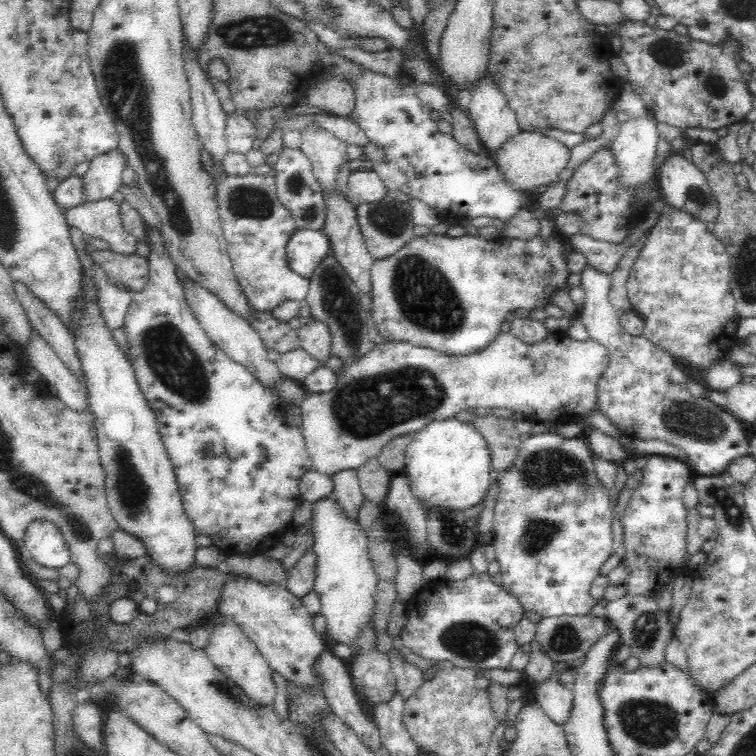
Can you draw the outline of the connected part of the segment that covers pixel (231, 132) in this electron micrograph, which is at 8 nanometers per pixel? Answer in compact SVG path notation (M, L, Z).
M240 110L226 117L225 139L230 151L243 155L259 143L255 126Z

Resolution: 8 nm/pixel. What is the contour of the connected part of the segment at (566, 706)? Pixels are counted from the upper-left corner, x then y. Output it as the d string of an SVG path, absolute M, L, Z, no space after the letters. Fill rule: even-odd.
M558 673L550 675L548 680L536 683L534 688L537 703L552 722L563 725L573 705L573 691L560 683Z

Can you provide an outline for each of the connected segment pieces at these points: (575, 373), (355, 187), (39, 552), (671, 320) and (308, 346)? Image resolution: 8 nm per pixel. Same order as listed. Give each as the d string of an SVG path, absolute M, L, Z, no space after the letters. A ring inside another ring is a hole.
M500 332L498 336L484 348L484 350L474 354L458 356L450 356L437 350L422 348L421 346L412 346L412 344L408 342L388 342L385 340L381 344L374 345L372 350L369 353L364 354L364 356L356 357L349 363L343 363L341 372L338 372L338 382L336 382L336 388L334 388L334 390L307 394L305 400L300 402L302 413L302 425L300 429L305 440L308 454L311 456L314 469L322 474L332 476L332 474L336 474L336 472L340 472L340 470L360 468L360 466L365 462L368 462L372 457L376 457L382 448L384 448L387 441L391 441L395 436L413 435L418 432L418 430L422 430L428 422L452 418L457 412L467 410L468 407L488 407L489 410L492 407L508 408L513 410L514 413L520 412L524 415L532 414L532 416L539 421L556 421L559 424L573 422L573 420L576 420L582 415L597 409L598 382L601 374L607 369L609 360L610 353L608 352L608 349L592 339L580 342L570 337L556 338L556 336L552 336L551 334L546 336L542 342L526 344L510 332Z
M362 168L350 173L347 186L348 198L355 204L378 202L387 192L384 181L376 171L366 171Z
M48 520L31 522L21 543L27 555L46 568L62 568L70 560L70 551L62 532Z
M669 207L662 212L650 228L649 236L632 266L627 282L632 310L645 321L644 337L652 341L652 345L666 349L679 364L686 361L686 364L704 370L726 358L728 350L737 340L735 334L740 320L736 315L735 299L729 286L730 256L724 243L706 225L704 221L686 212L686 209Z
M309 319L309 322L297 329L300 347L312 357L325 364L331 356L332 337L330 328L320 320Z

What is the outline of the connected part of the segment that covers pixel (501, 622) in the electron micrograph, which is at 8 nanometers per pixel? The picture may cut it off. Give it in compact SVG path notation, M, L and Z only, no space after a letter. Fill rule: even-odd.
M472 573L468 578L459 581L448 581L443 577L424 582L407 609L407 621L400 636L403 645L426 660L442 661L458 668L509 668L510 661L519 648L513 630L525 616L525 610L516 597L491 580L488 573Z

